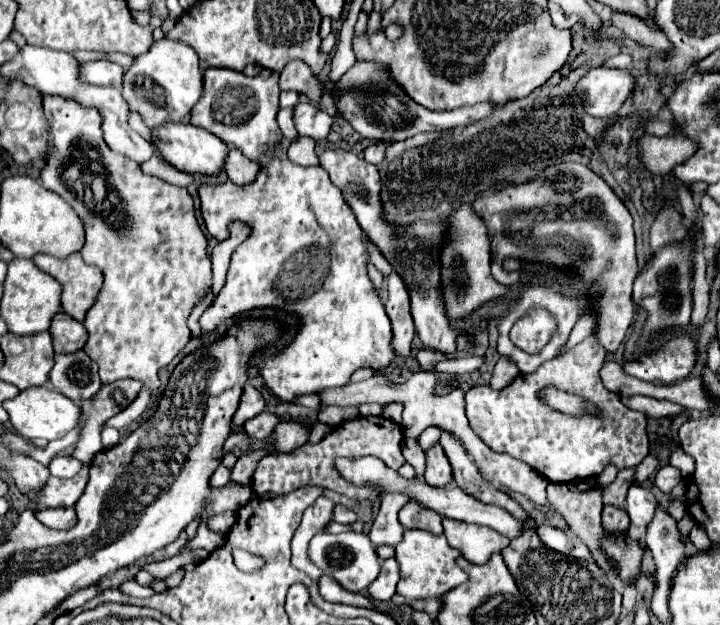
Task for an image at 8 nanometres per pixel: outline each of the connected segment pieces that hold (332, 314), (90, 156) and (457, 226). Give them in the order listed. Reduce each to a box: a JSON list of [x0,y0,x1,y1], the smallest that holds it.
[[199,154,397,402],[41,94,213,394],[441,204,507,318]]

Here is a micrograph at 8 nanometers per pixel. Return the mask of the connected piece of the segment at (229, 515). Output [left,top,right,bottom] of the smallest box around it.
[208,511,237,533]

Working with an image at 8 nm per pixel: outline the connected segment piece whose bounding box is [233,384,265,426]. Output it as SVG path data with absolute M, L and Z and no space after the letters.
M247 384L245 390L243 390L239 408L237 408L235 416L233 416L233 424L235 424L235 426L243 426L247 420L255 418L255 416L261 414L263 410L265 410L265 400L263 400L263 396L259 394L259 390L255 390L251 384Z

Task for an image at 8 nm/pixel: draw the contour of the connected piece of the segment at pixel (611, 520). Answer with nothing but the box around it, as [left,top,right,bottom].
[603,506,629,536]

